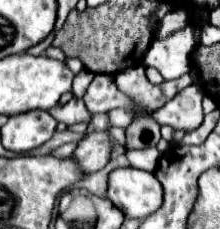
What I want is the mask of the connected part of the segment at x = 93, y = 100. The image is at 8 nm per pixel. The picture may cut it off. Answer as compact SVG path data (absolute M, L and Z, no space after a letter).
M96 74L92 84L88 86L83 101L87 109L92 114L108 112L116 108L134 108L140 116L148 116L146 112L142 112L138 106L134 106L126 94L122 94L112 76L106 74Z

